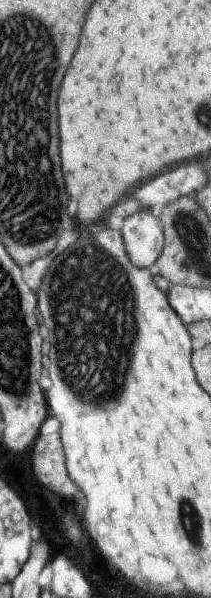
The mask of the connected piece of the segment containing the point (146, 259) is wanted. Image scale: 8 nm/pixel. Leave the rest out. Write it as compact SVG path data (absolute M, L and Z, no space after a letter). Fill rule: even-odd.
M140 210L128 216L119 231L132 264L136 268L155 271L165 243L156 211Z

